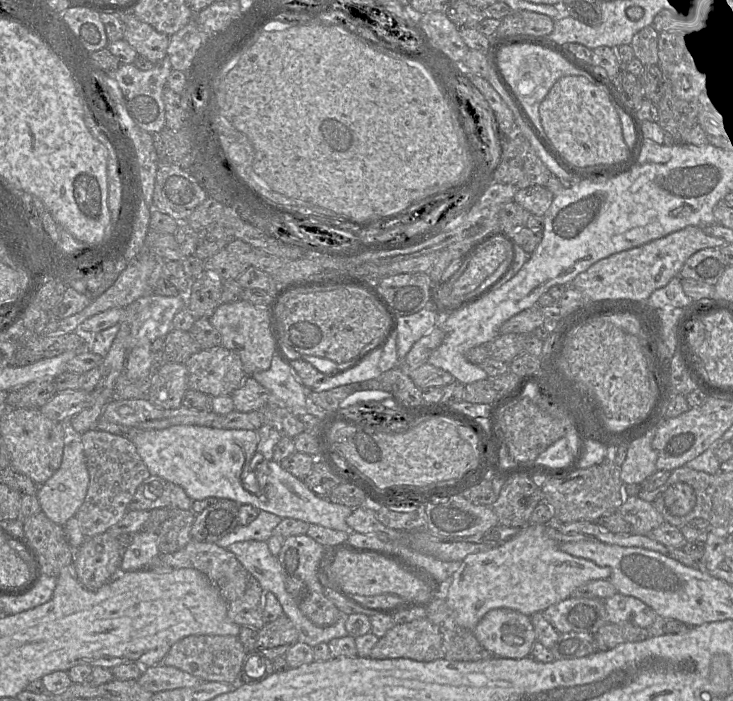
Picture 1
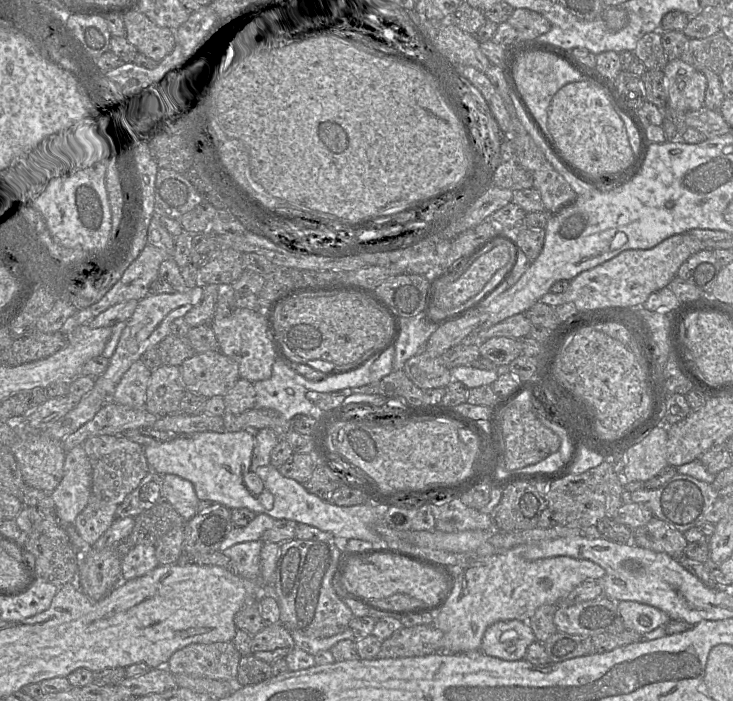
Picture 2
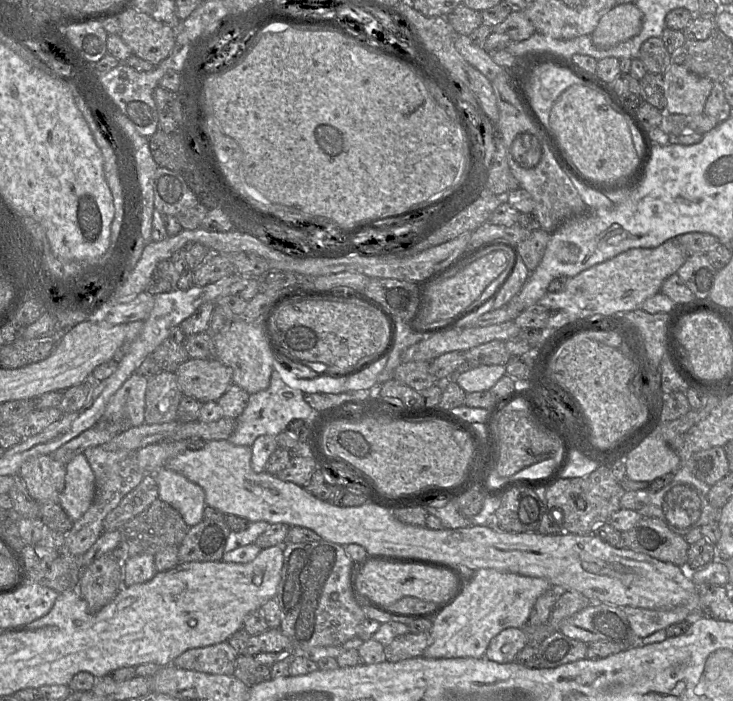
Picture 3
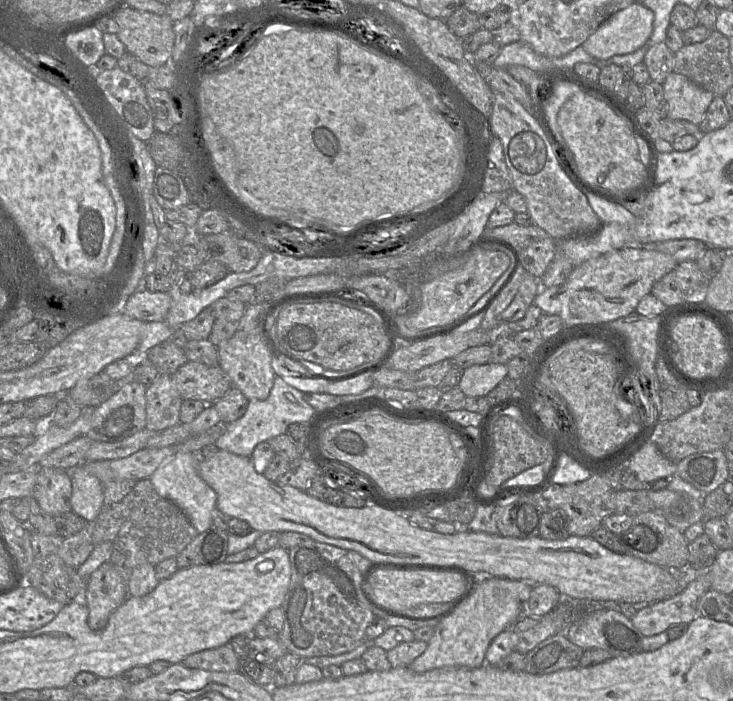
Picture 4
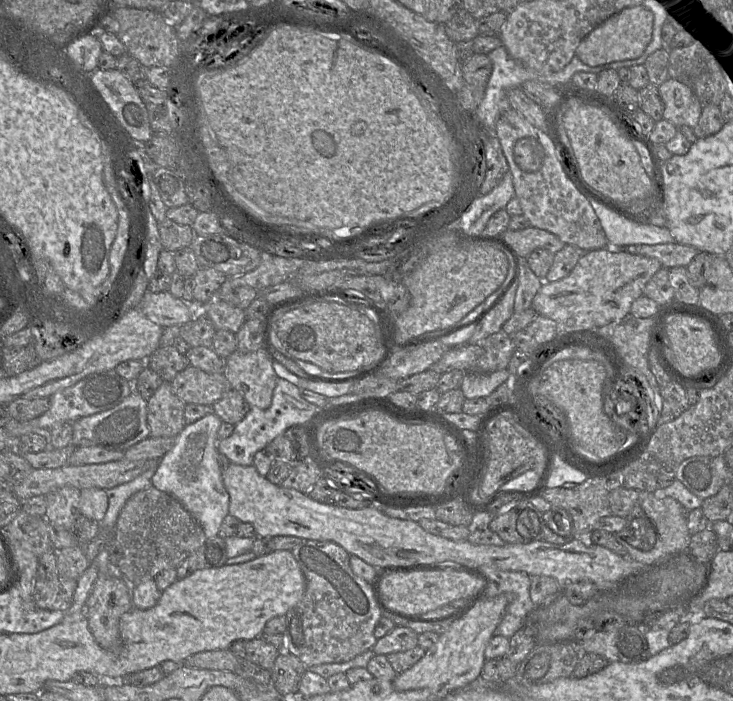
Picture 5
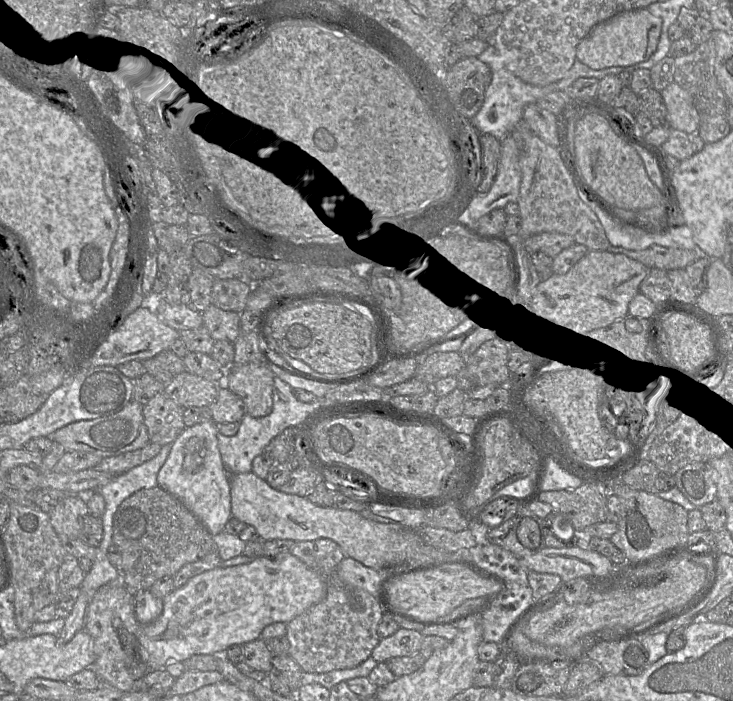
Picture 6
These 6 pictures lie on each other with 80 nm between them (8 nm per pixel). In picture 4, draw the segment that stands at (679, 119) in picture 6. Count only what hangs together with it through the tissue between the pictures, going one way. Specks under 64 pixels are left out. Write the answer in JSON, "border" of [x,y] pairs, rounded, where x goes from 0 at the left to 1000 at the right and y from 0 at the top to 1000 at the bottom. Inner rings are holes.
{"border":[[[917,103],[905,118],[910,144],[910,168],[936,171],[954,180],[974,136],[943,117],[929,106]]]}

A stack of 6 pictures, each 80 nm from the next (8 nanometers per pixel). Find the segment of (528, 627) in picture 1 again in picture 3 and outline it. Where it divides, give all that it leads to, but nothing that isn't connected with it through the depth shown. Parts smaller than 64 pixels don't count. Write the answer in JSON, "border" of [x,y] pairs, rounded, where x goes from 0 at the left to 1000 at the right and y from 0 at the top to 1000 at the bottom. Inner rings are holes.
{"border":[[[692,896],[670,913],[660,937],[681,947],[697,946],[719,919],[712,896]]]}

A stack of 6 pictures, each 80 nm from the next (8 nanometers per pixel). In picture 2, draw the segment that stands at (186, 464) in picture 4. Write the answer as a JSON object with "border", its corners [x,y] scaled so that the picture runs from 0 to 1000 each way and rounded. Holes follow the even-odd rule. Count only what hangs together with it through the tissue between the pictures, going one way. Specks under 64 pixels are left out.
{"border":[[[241,678],[222,679],[222,712],[252,742],[261,742],[269,735],[271,712],[263,690]]]}

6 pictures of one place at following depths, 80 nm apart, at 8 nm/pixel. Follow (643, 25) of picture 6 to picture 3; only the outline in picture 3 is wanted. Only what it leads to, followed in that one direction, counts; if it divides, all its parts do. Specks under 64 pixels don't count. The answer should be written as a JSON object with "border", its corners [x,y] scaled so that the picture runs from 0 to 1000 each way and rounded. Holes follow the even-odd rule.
{"border":[[[865,4],[840,7],[824,20],[806,49],[809,63],[831,70],[870,50],[876,17]]]}

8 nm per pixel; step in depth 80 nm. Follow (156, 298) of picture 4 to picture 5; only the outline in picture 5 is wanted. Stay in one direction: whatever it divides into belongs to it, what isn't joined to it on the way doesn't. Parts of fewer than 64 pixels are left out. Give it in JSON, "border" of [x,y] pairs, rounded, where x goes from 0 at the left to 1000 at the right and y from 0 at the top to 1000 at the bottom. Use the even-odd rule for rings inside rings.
{"border":[[[201,412],[188,439],[221,466],[246,465],[263,455],[262,438],[231,415],[209,418]]]}

